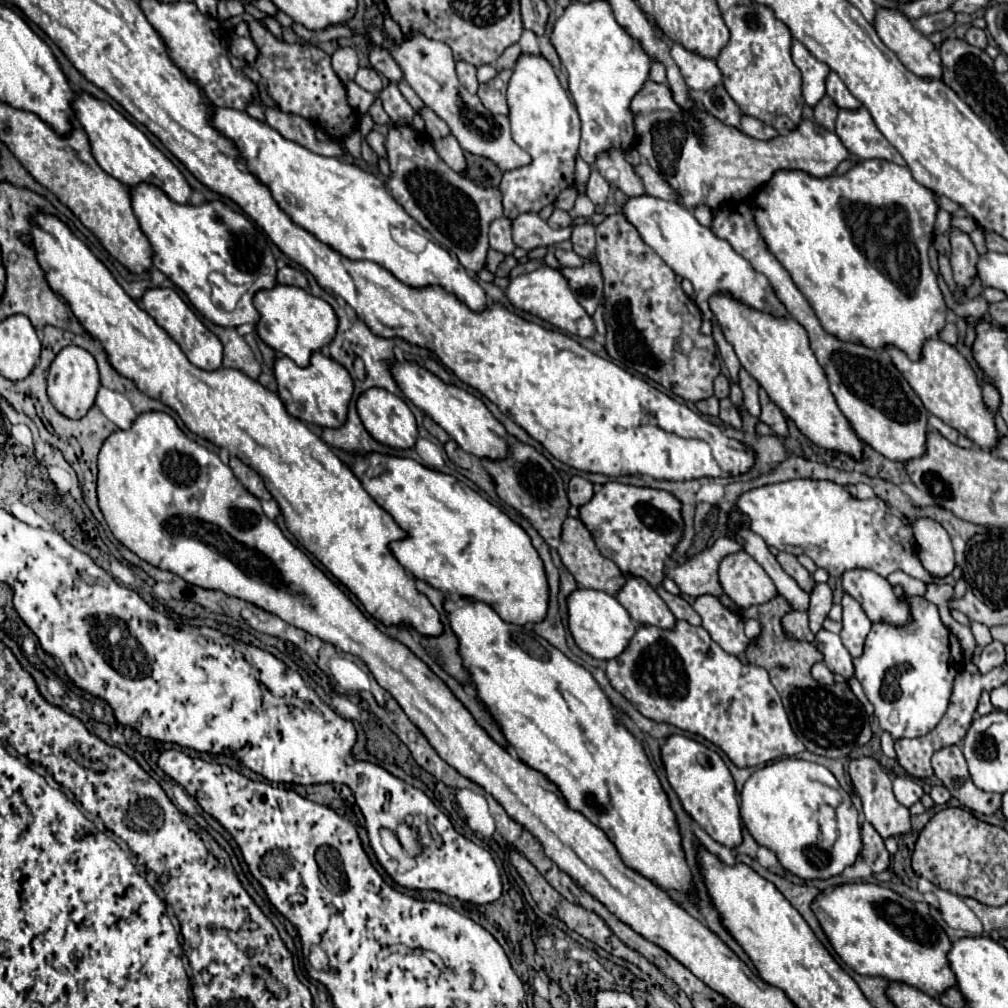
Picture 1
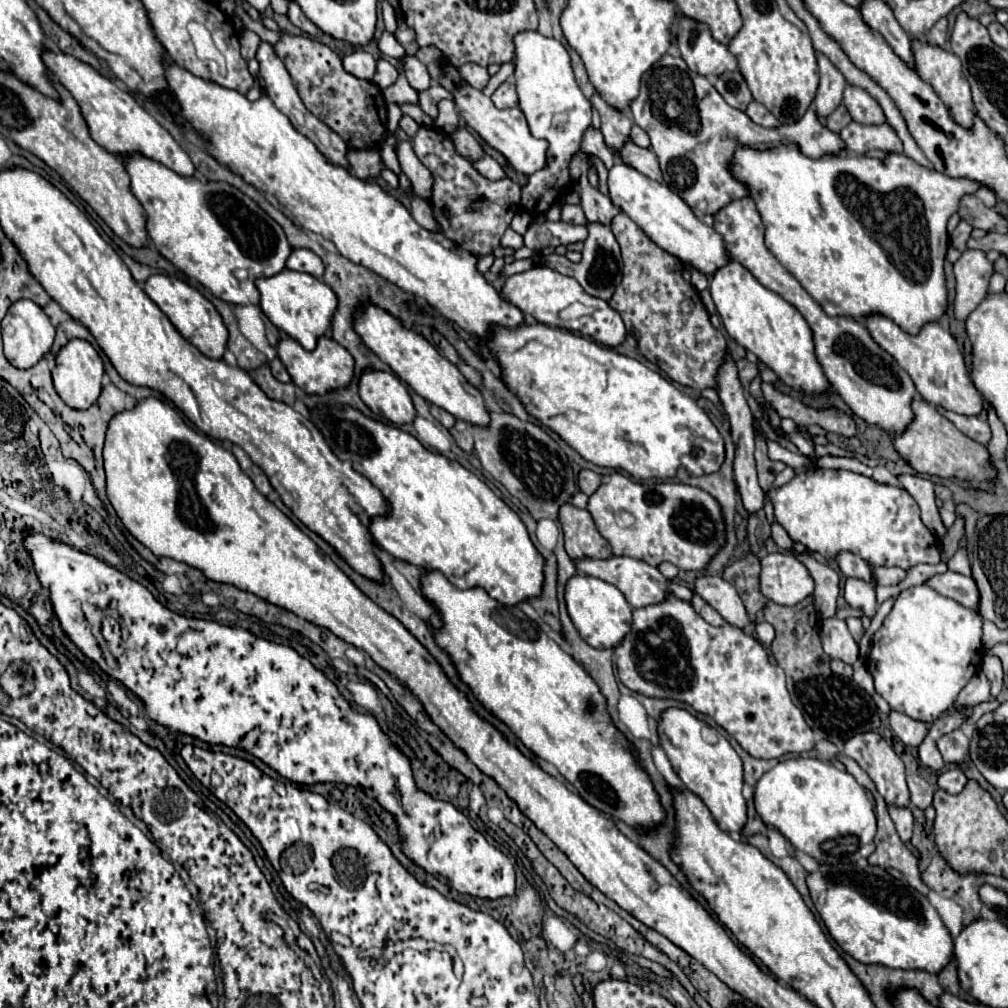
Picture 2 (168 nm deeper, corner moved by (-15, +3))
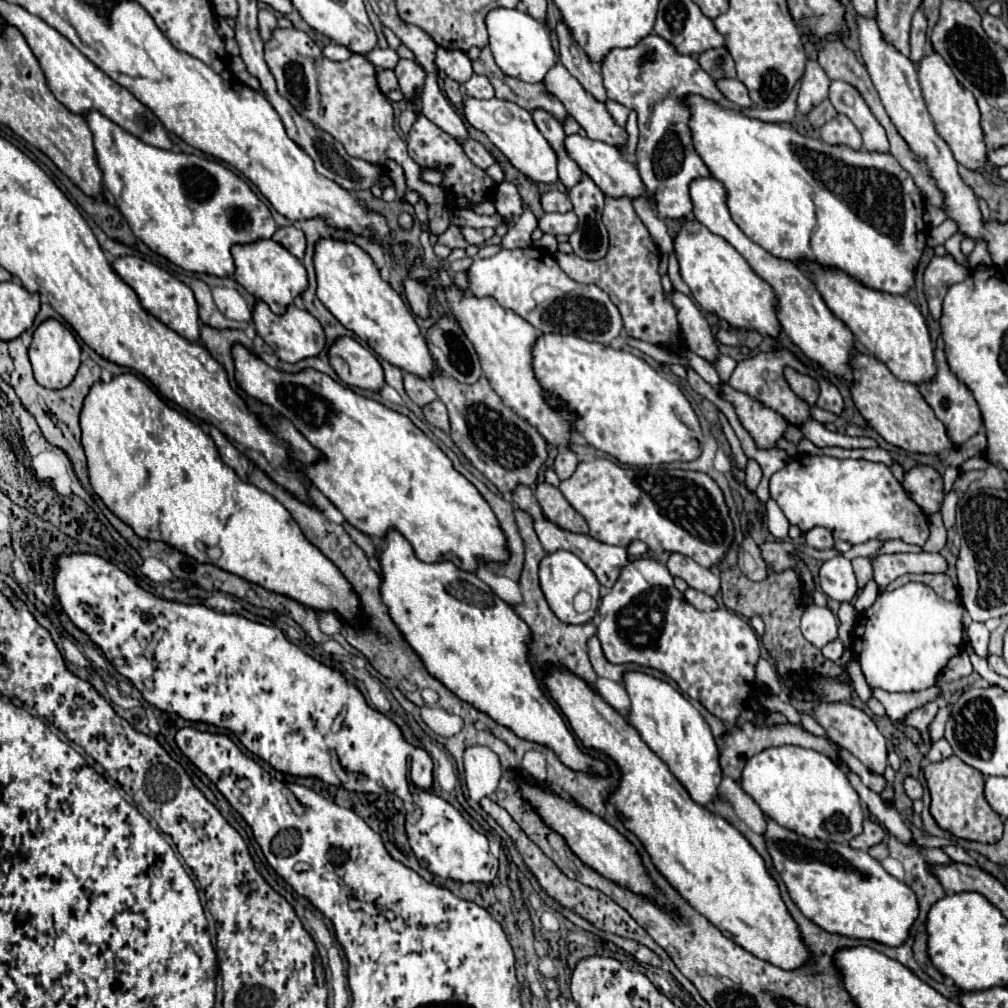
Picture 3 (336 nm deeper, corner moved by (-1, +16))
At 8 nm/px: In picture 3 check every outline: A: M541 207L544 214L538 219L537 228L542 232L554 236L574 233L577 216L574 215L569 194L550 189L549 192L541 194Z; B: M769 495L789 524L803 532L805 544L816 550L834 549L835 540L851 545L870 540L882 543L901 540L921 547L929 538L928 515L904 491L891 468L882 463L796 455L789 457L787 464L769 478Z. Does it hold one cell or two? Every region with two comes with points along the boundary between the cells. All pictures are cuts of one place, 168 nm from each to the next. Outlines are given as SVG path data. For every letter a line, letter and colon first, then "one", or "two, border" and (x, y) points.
A: two, border (572, 211), (558, 212), (544, 213)
B: two, border (803, 534), (812, 527), (822, 526), (835, 539)

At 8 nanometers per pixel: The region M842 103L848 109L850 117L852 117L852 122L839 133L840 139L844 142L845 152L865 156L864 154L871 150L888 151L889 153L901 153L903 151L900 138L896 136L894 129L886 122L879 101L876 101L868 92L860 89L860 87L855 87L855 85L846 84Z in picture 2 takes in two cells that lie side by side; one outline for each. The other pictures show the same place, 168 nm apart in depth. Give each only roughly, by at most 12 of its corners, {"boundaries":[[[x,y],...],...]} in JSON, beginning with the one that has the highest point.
{"boundaries":[[[846,84],[842,103],[855,123],[886,122],[879,101]],[[852,120],[839,133],[845,152],[901,153],[900,138],[884,122],[864,126]]]}

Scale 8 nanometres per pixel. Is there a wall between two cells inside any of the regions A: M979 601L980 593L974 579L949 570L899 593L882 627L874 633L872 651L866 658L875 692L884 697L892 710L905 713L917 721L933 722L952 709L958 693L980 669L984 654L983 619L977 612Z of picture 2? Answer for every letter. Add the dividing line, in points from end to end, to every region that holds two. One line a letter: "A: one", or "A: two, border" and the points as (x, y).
A: two, border (923, 584), (950, 597), (976, 611)

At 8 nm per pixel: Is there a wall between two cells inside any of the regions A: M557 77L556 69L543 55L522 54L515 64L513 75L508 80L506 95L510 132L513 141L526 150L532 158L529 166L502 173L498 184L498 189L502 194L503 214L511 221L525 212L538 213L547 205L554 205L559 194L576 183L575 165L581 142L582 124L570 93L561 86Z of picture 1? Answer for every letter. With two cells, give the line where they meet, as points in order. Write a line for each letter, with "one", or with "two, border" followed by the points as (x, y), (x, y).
A: one

